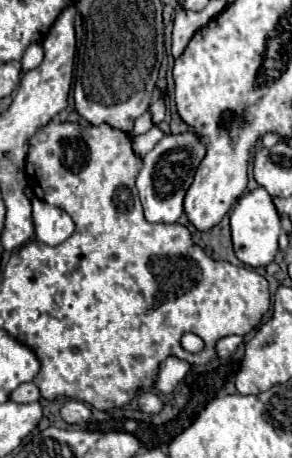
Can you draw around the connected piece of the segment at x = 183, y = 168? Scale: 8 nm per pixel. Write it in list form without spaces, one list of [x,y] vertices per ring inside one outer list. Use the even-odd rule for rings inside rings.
[[[194,129],[178,135],[164,135],[152,151],[144,155],[144,167],[136,179],[138,195],[144,207],[144,217],[150,223],[176,223],[178,217],[184,213],[182,201],[186,195],[186,189],[192,185],[194,173],[206,155],[206,145],[202,143],[202,137],[194,133]]]

